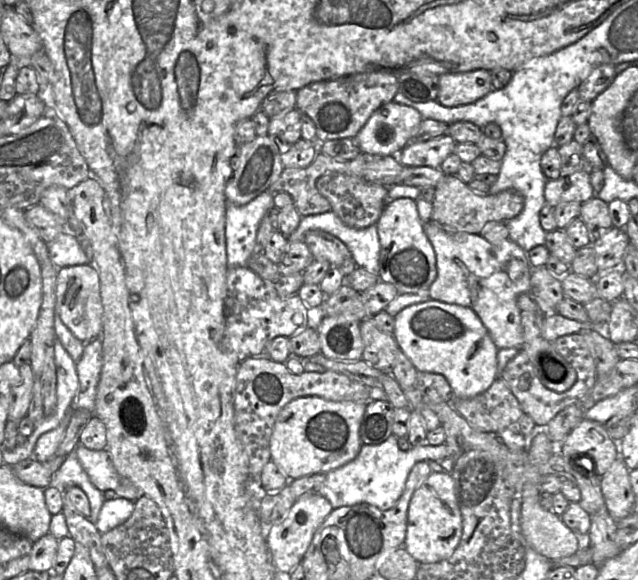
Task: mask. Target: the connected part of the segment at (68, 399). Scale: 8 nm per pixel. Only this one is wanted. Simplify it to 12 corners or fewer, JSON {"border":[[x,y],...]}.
{"border":[[56,340],[56,408],[62,420],[79,388],[76,362]]}

